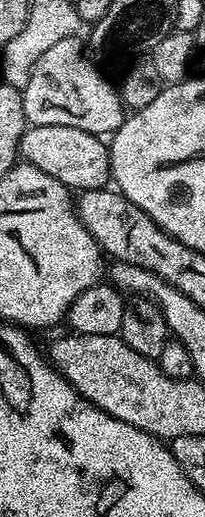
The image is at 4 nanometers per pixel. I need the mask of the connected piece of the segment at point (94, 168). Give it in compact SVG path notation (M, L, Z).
M29 125L20 141L19 157L32 166L42 168L46 176L54 176L54 180L72 192L103 190L112 177L109 143L101 135L82 132L82 128Z

